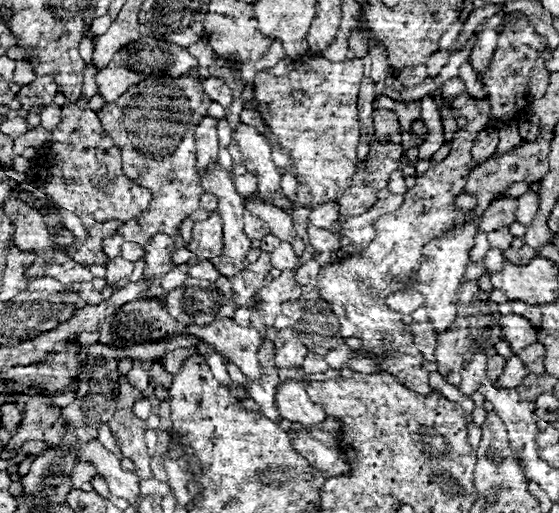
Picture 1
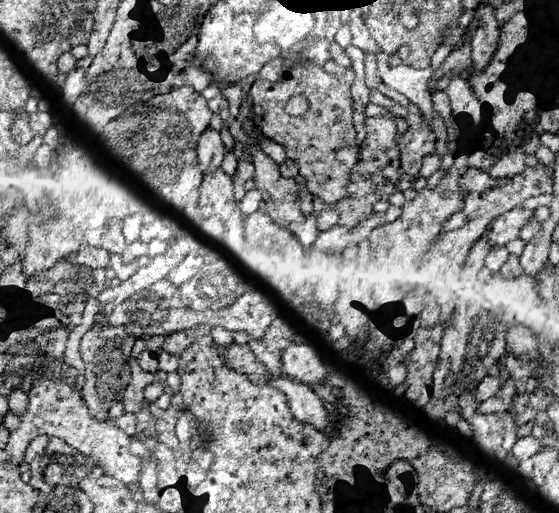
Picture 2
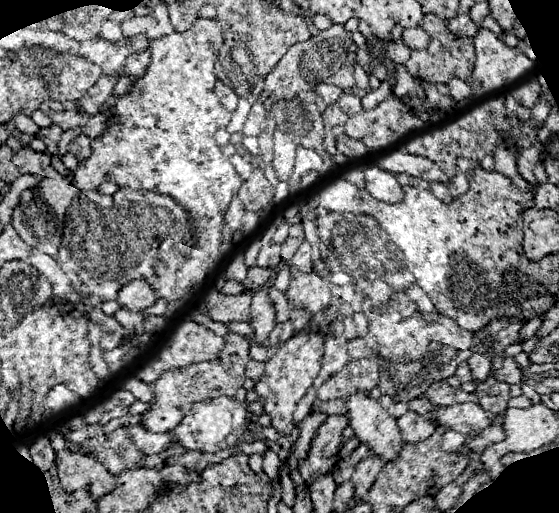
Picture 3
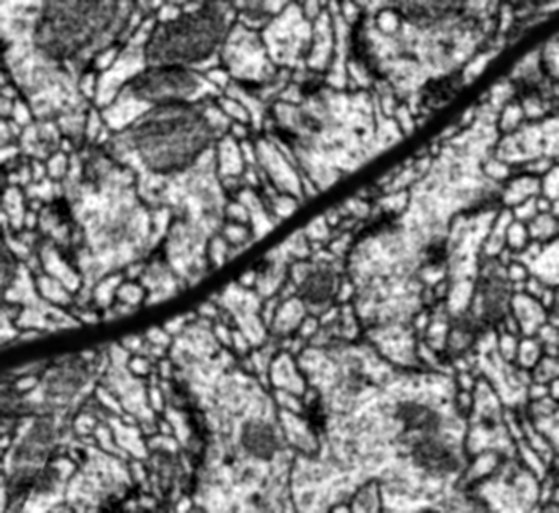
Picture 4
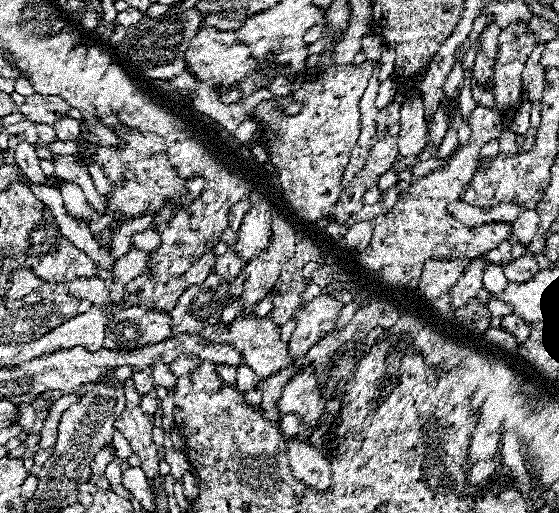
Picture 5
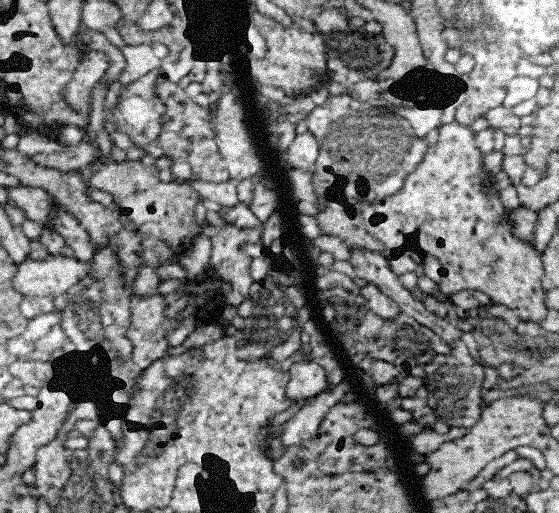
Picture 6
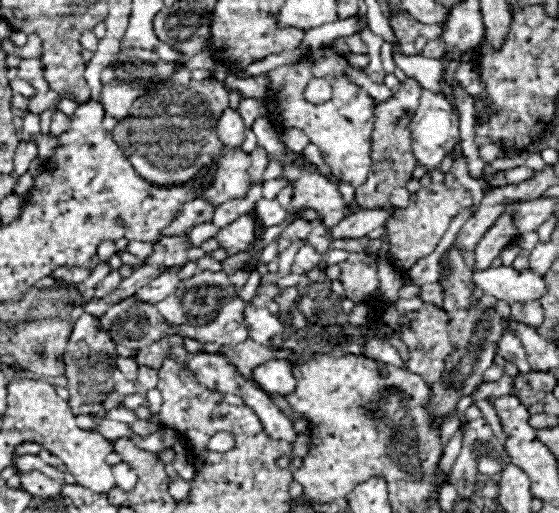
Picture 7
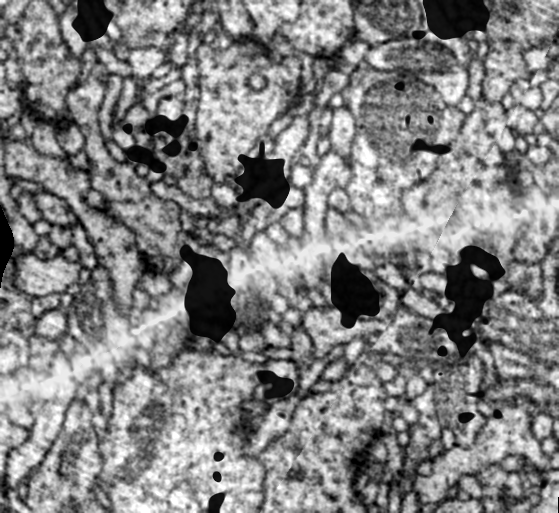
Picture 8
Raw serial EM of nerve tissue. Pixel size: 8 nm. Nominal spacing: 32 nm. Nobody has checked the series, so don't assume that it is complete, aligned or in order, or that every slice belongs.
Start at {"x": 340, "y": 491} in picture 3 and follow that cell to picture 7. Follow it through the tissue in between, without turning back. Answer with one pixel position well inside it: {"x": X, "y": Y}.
{"x": 545, "y": 232}

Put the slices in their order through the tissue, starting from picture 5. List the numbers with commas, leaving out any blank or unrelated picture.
5, 4, 1, 8, 2, 6, 7, 3

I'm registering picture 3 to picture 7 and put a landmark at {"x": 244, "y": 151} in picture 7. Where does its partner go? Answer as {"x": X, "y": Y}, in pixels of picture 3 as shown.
{"x": 167, "y": 297}

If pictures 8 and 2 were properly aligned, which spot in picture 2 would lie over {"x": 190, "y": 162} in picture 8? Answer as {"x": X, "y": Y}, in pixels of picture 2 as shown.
{"x": 361, "y": 188}

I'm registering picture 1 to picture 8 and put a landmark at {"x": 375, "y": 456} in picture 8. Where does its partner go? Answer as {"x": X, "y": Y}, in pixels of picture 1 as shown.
{"x": 177, "y": 459}

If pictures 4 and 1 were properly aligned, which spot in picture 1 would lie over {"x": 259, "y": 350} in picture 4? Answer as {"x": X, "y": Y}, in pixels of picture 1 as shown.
{"x": 263, "y": 387}

